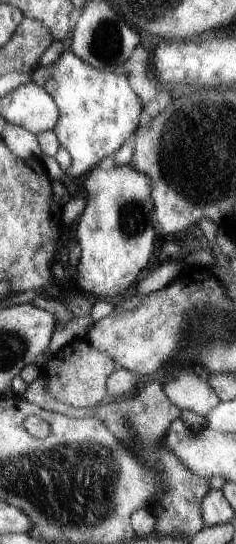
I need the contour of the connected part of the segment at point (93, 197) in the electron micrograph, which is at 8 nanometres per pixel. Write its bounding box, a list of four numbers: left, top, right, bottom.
[76,164,155,297]

